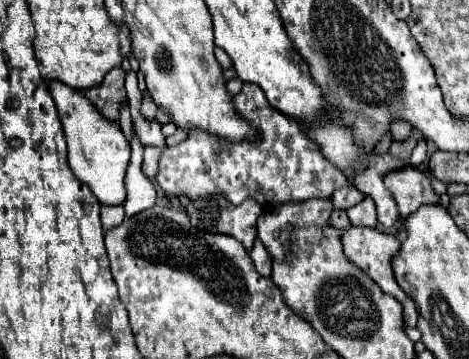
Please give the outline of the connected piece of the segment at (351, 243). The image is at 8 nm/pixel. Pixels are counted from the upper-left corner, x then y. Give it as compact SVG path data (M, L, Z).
M351 227L347 231L343 231L343 249L345 249L345 255L357 263L359 269L365 269L365 273L369 273L369 277L373 277L377 281L377 285L381 285L381 289L389 295L393 295L401 305L403 305L403 317L404 323L407 327L415 327L417 325L417 307L415 307L415 301L397 285L395 277L393 277L393 269L391 269L391 259L397 255L399 247L401 247L401 241L391 235L391 233L383 233L379 229L371 229L371 227Z

